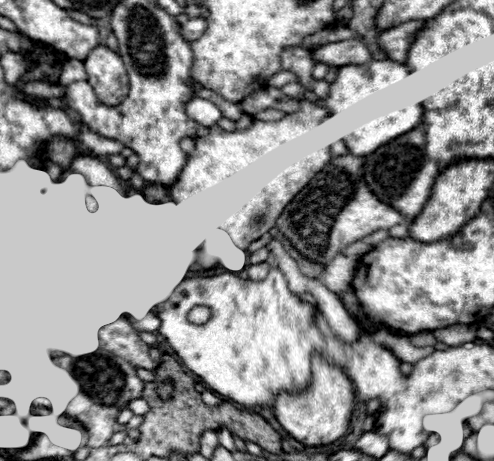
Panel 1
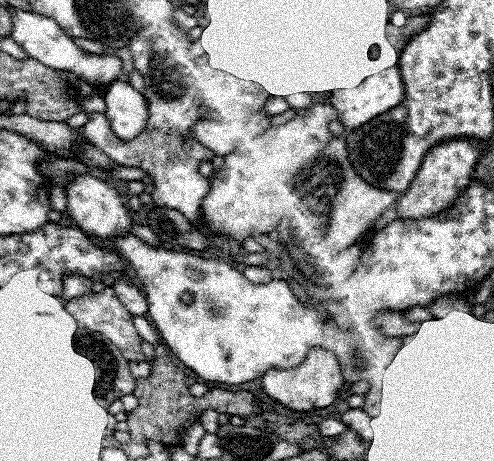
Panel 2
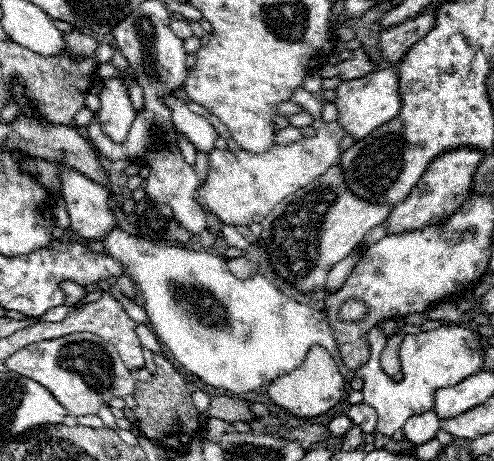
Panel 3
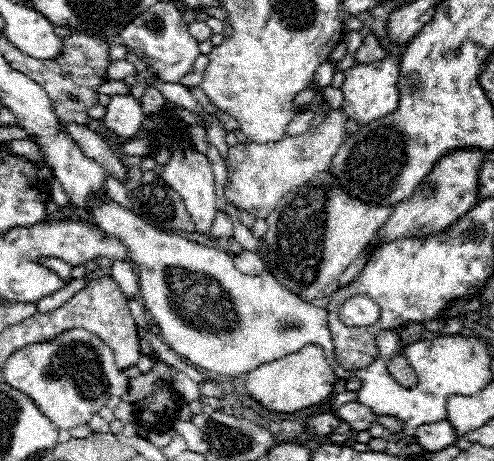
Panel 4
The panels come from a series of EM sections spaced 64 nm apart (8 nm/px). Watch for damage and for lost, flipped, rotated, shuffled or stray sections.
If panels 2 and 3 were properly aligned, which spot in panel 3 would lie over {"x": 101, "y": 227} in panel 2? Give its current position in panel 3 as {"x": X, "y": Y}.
{"x": 101, "y": 236}

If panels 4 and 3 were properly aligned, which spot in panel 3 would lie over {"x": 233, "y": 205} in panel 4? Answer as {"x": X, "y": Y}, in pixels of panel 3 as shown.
{"x": 221, "y": 209}

